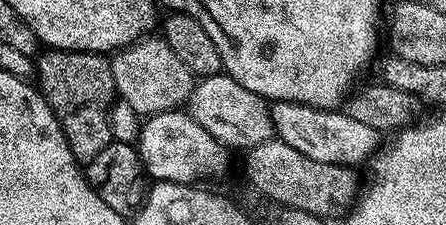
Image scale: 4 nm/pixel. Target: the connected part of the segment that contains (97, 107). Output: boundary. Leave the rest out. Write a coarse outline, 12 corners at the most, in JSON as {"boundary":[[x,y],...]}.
{"boundary":[[46,49],[36,79],[79,164],[112,141],[110,59]]}

